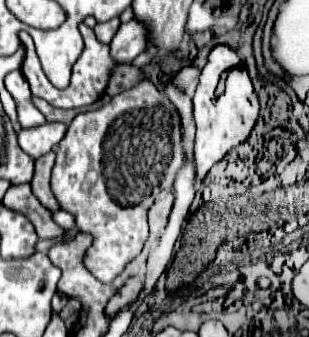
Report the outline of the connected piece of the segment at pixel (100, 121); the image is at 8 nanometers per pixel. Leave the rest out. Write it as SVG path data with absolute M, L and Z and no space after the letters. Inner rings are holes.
M143 79L133 89L115 95L109 105L79 113L71 121L65 139L59 143L57 163L51 175L51 189L61 207L75 217L77 227L95 237L95 249L91 249L93 267L89 267L89 271L103 283L111 283L123 271L125 263L137 257L141 251L149 233L147 211L153 205L153 187L163 181L175 153L181 157L179 163L183 163L185 151L181 145L181 135L181 115L175 105L151 79Z

